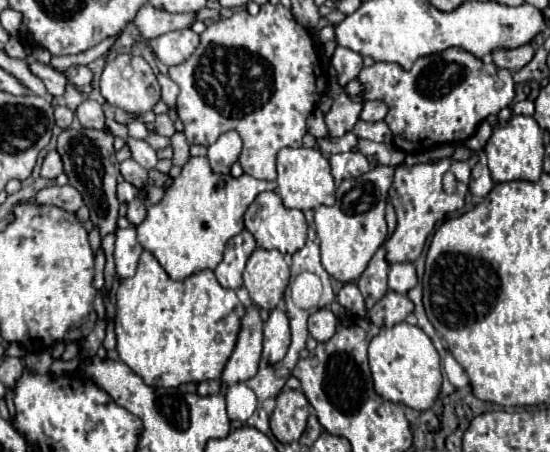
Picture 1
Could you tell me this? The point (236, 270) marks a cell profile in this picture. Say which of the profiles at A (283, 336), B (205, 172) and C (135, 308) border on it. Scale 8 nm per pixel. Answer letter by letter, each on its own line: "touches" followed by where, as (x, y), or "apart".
A: apart
B: touches (226, 246)
C: touches (219, 282)

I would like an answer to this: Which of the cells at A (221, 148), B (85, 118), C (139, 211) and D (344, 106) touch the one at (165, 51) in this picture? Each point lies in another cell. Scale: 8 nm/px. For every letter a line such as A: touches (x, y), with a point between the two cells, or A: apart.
A: apart
B: apart
C: apart
D: apart

